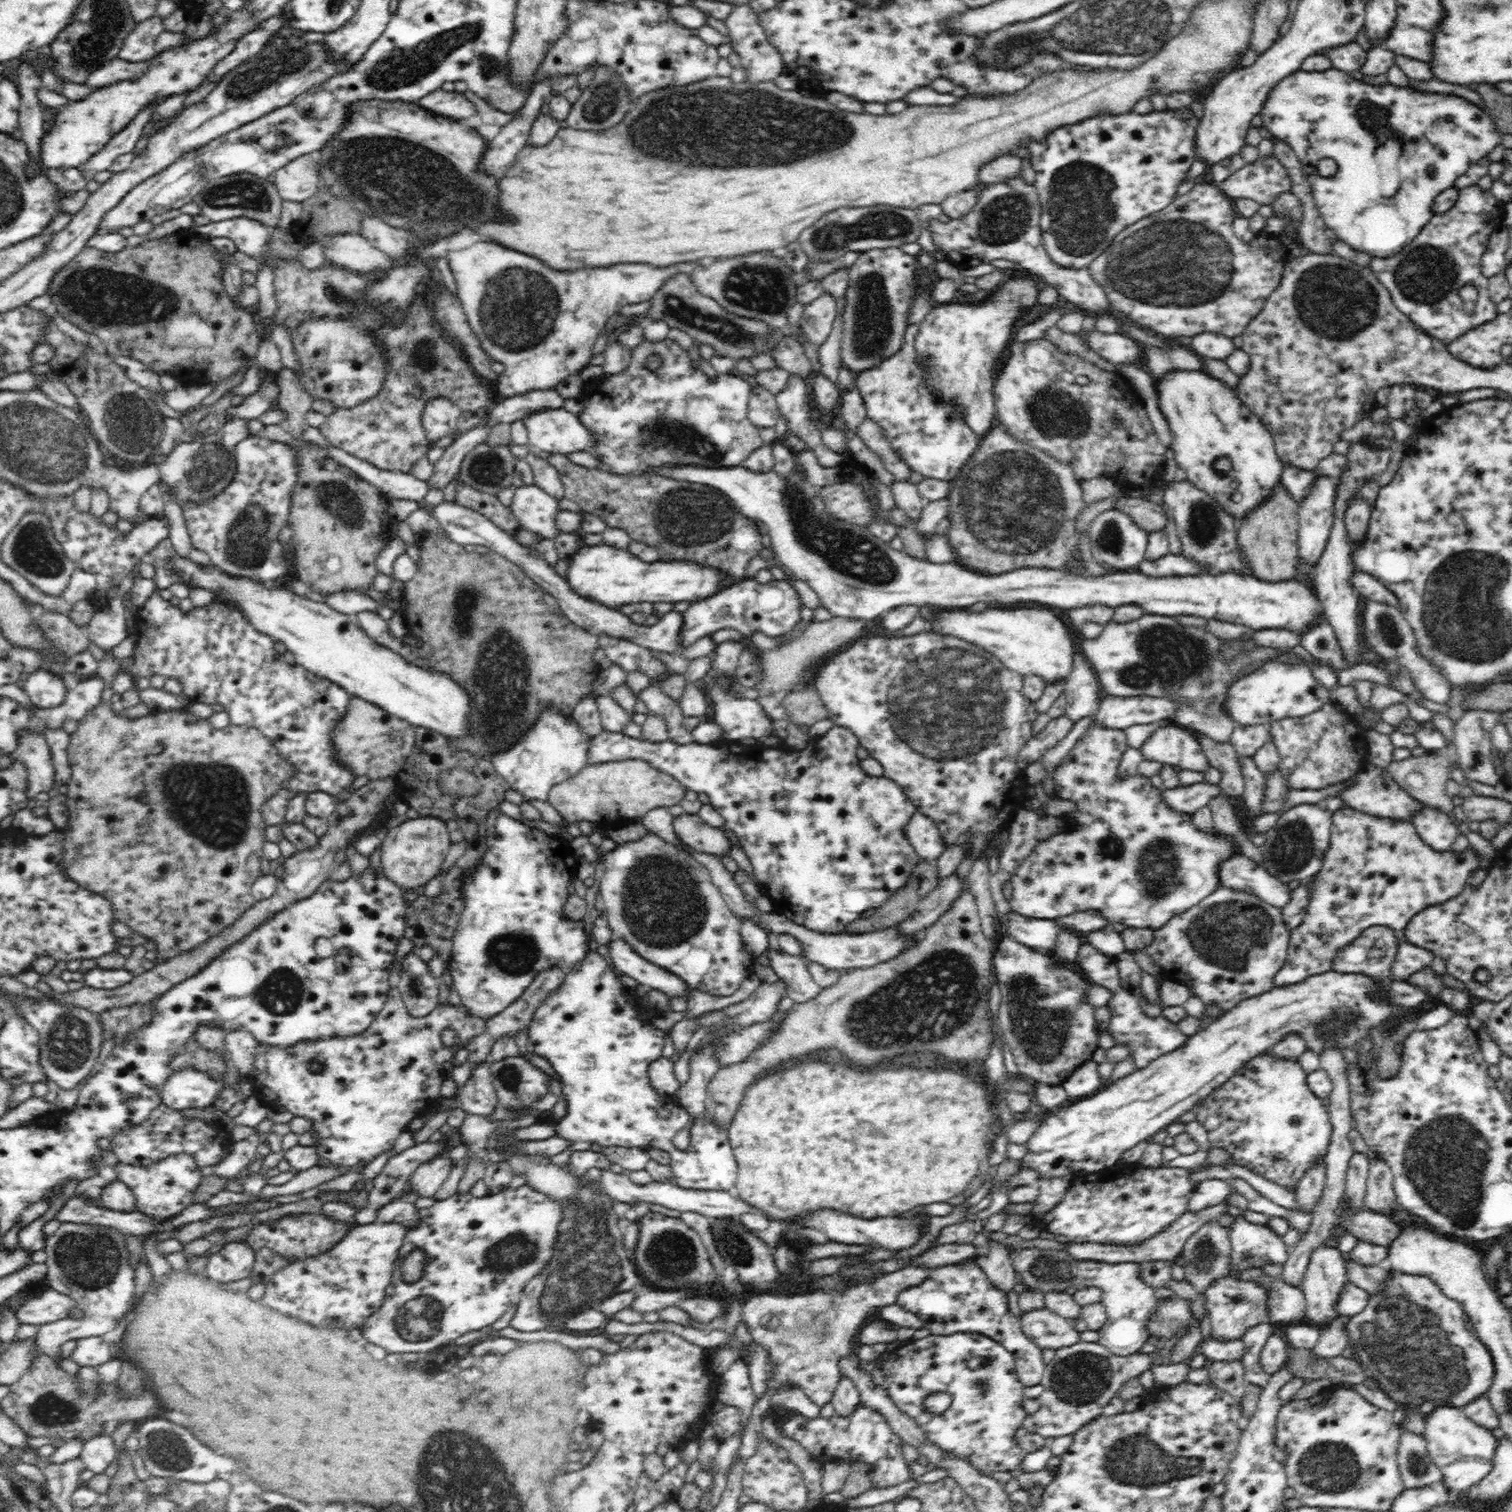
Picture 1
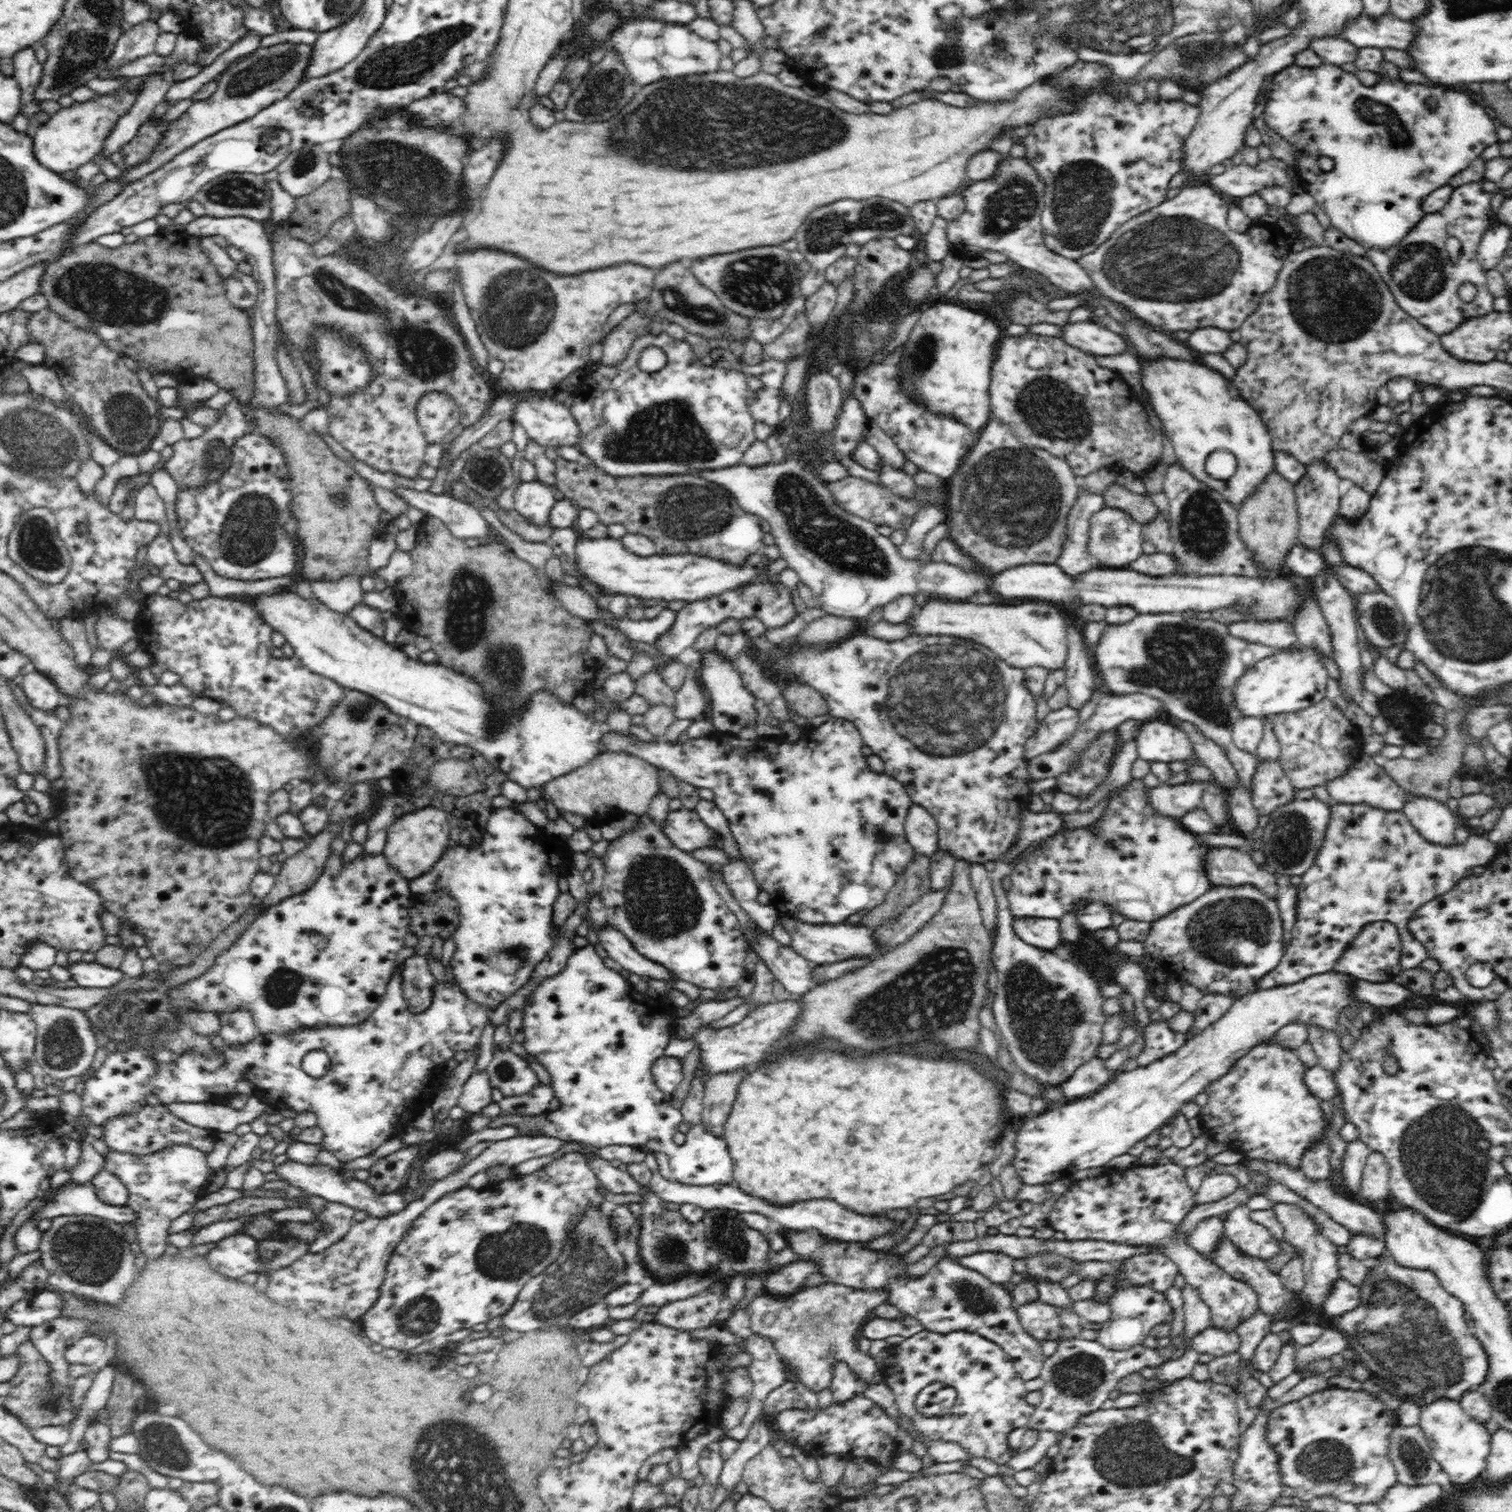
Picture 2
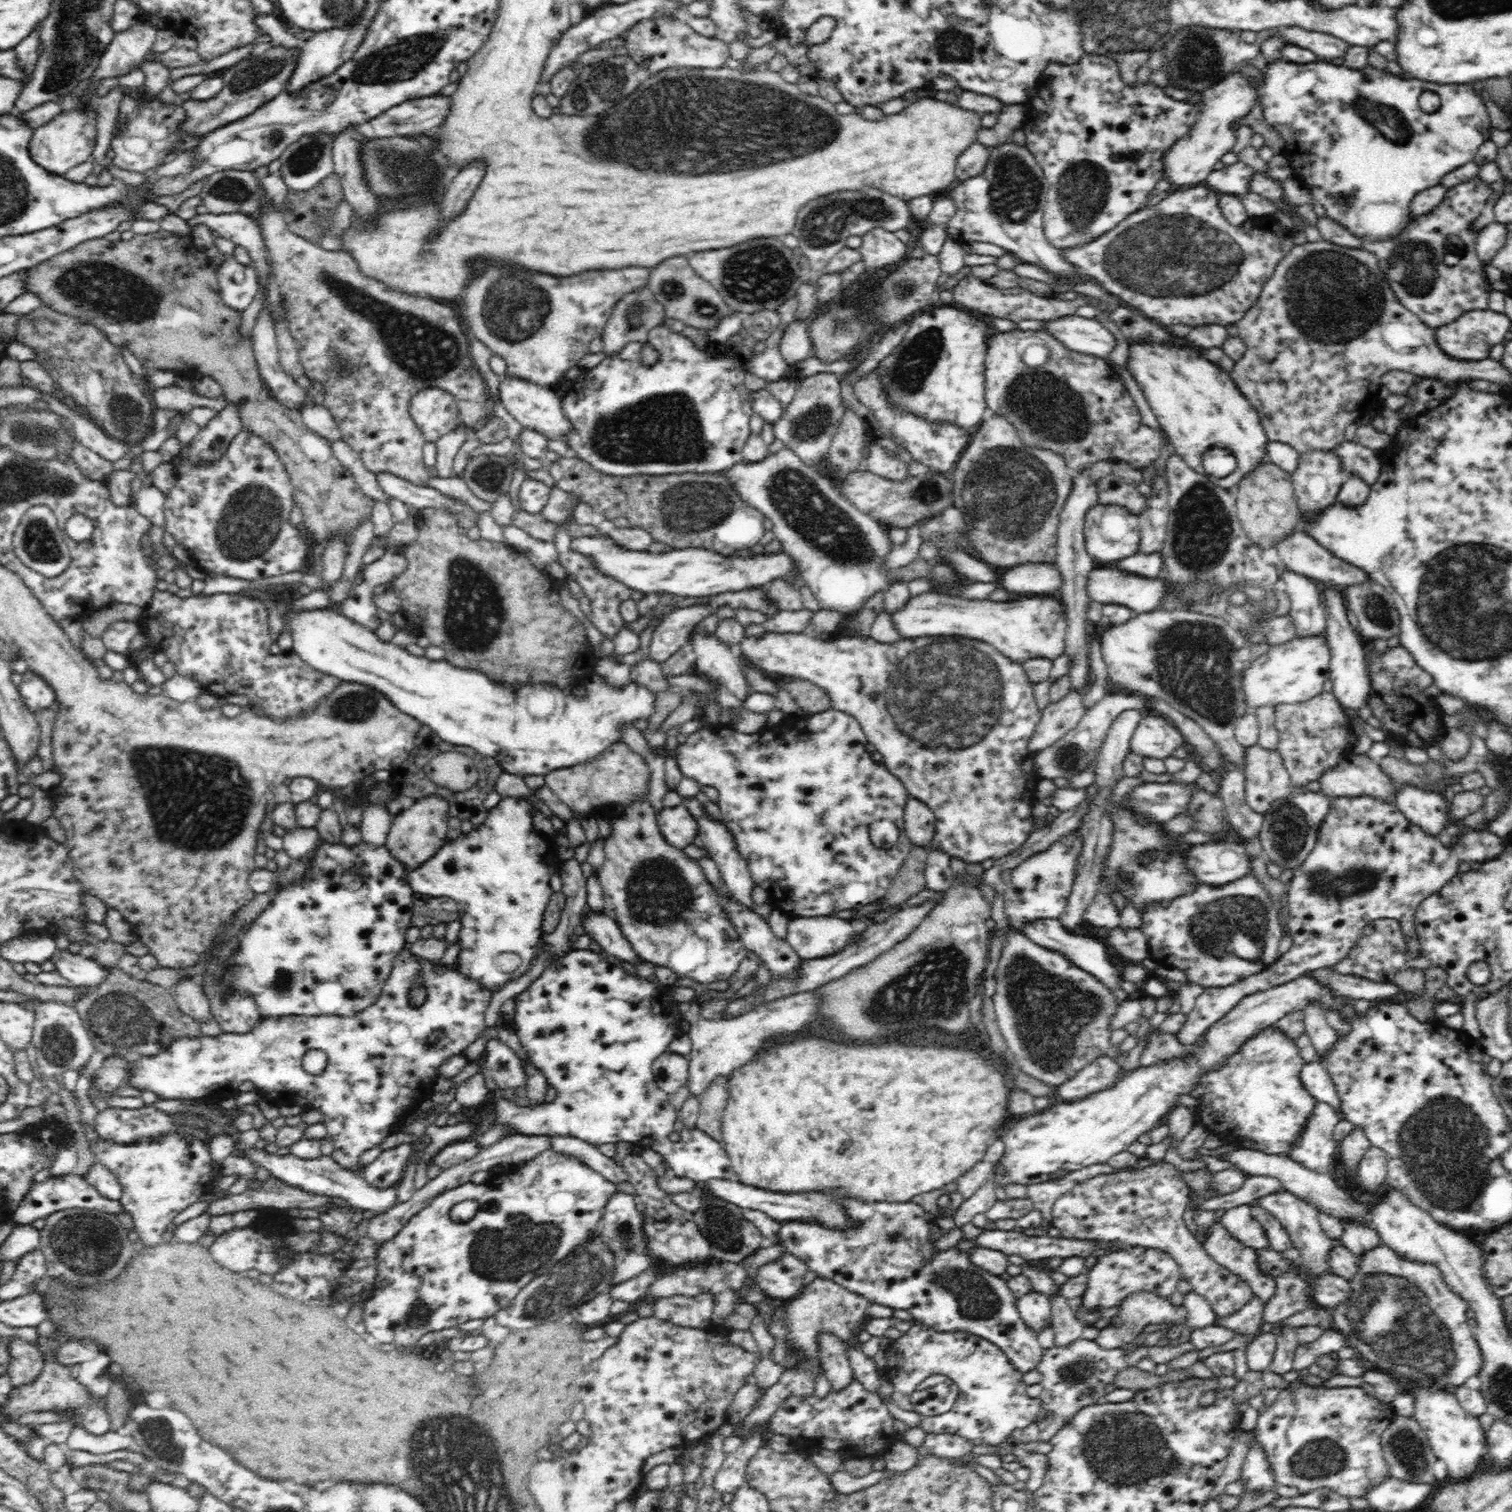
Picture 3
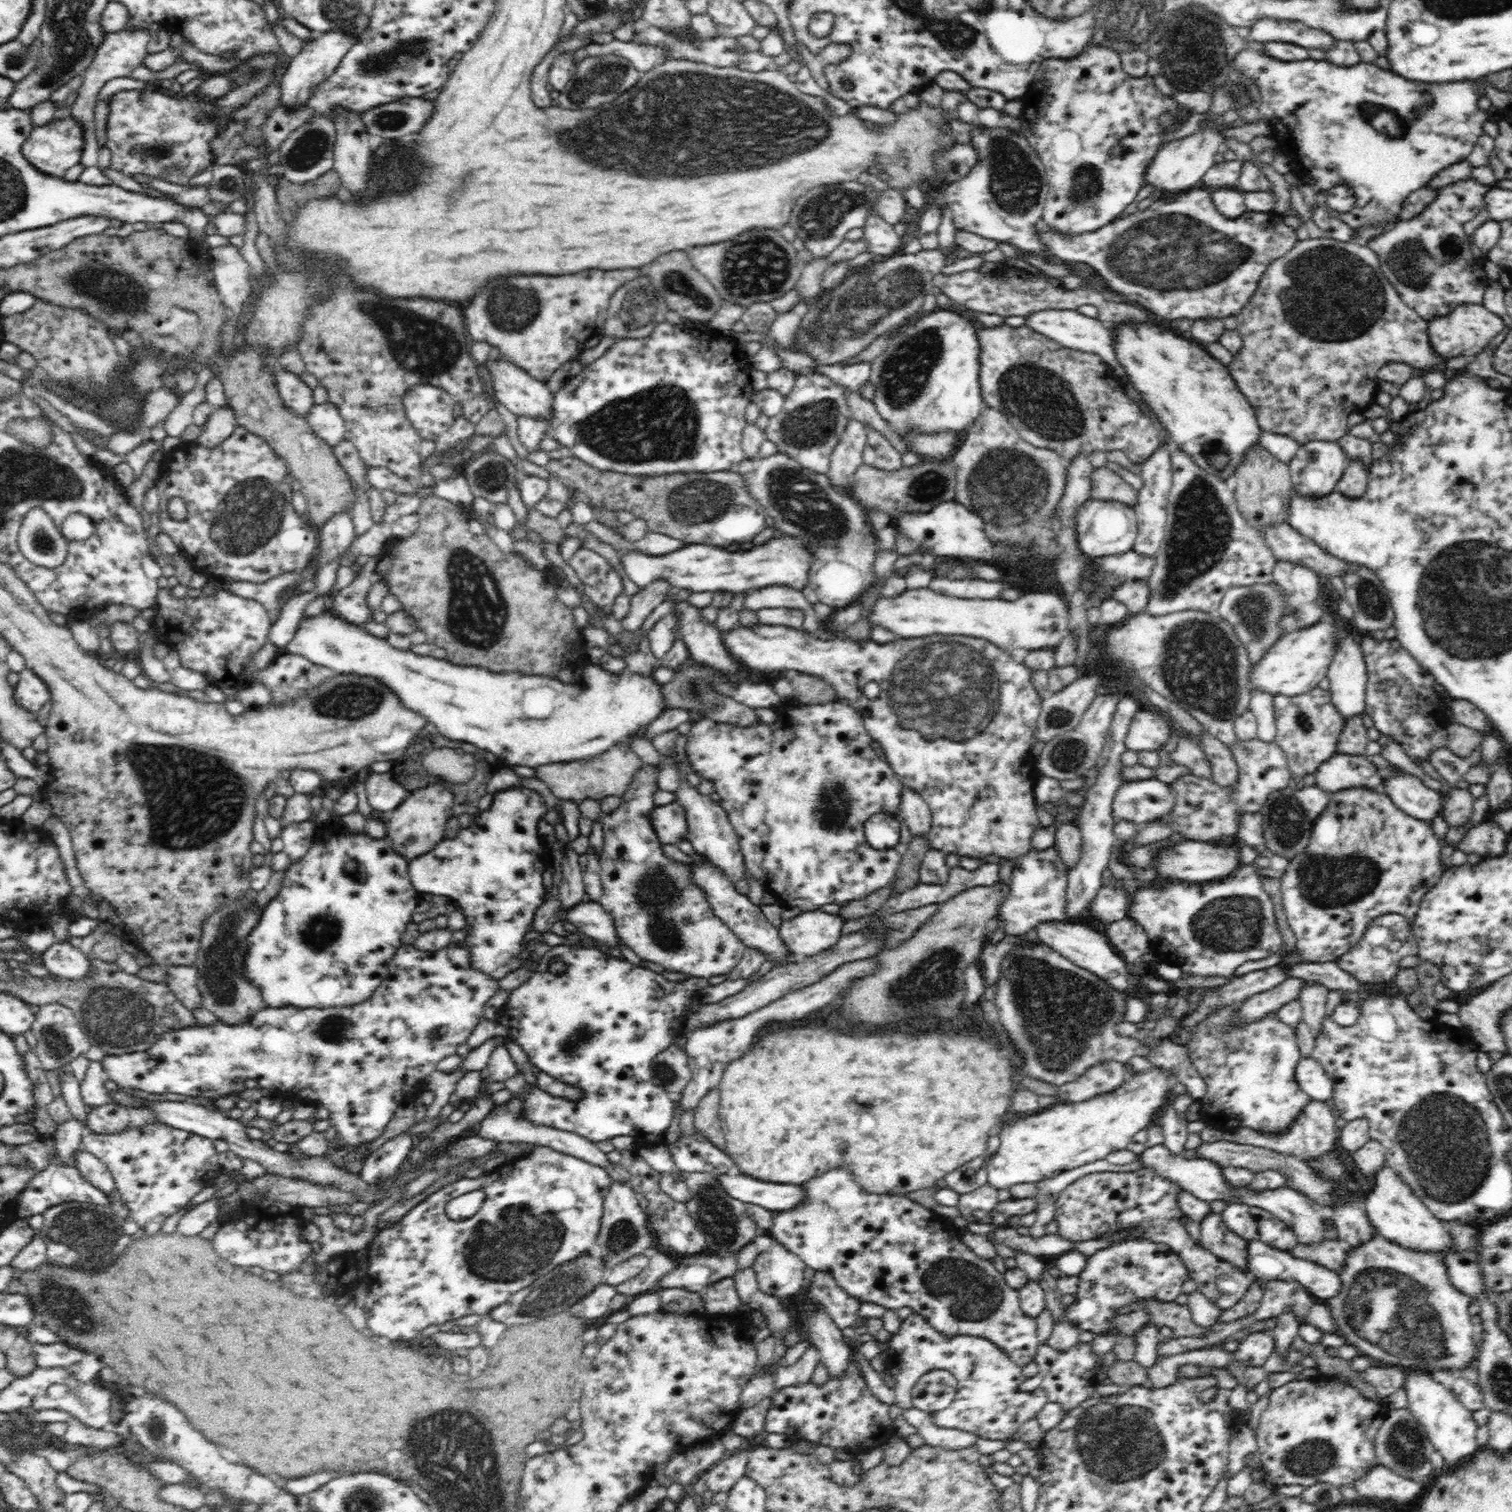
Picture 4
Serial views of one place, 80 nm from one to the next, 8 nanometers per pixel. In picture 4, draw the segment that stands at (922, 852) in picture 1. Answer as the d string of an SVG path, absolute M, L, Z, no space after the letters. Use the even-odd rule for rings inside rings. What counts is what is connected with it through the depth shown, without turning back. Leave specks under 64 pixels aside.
M903 786L902 796L900 796L900 812L898 817L907 824L911 835L922 836L930 832L932 824L932 811L928 803L913 790L908 790Z

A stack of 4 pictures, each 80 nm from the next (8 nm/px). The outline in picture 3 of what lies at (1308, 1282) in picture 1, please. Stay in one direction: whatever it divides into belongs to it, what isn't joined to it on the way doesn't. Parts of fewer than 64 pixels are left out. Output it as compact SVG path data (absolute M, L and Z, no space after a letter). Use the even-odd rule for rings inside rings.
M1285 1189L1272 1192L1272 1194L1266 1194L1266 1196L1256 1198L1254 1201L1258 1201L1256 1205L1271 1212L1280 1221L1280 1224L1286 1229L1293 1247L1300 1251L1298 1263L1301 1264L1309 1274L1320 1276L1320 1274L1331 1272L1330 1263L1328 1263L1328 1260L1330 1260L1328 1252L1332 1250L1334 1241L1332 1241L1320 1227L1319 1208L1298 1198L1295 1194Z

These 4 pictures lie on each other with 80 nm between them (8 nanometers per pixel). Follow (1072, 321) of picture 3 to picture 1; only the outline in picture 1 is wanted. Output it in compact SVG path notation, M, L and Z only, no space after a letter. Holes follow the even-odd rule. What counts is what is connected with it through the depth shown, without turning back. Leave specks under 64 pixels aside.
M1094 328L1092 332L1083 332L1080 335L1090 345L1090 349L1098 353L1102 358L1114 364L1134 364L1144 360L1144 349L1136 340L1121 332L1106 334Z

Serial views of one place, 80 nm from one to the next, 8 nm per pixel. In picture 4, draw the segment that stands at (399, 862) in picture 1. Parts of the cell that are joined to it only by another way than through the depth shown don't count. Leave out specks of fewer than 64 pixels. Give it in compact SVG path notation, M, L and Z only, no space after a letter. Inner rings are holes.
M435 780L430 785L412 790L406 800L388 815L387 836L392 848L409 861L430 852L438 842L445 839L444 828L451 817L453 794L444 788L442 782Z

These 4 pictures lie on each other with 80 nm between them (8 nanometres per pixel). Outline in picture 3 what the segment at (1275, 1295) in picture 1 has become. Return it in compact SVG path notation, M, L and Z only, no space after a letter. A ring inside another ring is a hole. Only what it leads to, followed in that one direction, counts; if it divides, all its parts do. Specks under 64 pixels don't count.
M1219 1220L1210 1224L1210 1230L1202 1234L1201 1244L1206 1252L1224 1268L1246 1281L1263 1304L1276 1294L1274 1277L1260 1271L1258 1253L1234 1238Z

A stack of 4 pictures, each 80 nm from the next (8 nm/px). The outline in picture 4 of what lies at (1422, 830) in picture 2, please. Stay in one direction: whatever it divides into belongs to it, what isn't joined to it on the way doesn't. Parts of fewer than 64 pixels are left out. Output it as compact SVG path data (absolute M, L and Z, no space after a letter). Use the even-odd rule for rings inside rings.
M1393 766L1390 771L1392 774L1382 780L1381 791L1386 793L1408 816L1432 825L1432 820L1436 816L1441 816L1444 795L1426 787L1415 775L1405 773Z

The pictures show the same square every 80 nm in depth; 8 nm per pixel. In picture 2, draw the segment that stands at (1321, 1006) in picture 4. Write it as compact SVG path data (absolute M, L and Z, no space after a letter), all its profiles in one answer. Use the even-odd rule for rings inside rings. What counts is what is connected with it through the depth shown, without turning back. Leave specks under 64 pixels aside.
M1308 1027L1308 1039L1315 1052L1317 1064L1329 1070L1331 1074L1340 1070L1341 1039L1336 1032L1322 1027Z

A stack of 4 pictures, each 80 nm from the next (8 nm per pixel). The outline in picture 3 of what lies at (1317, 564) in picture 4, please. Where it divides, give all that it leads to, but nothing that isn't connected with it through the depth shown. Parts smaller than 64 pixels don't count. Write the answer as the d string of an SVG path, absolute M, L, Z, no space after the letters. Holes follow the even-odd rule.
M1295 531L1284 541L1281 541L1275 549L1280 560L1287 566L1287 569L1302 576L1309 576L1310 578L1318 579L1326 583L1331 582L1334 585L1340 584L1340 586L1345 587L1362 584L1362 582L1366 582L1370 577L1366 571L1347 563L1345 560L1339 559L1302 531Z

